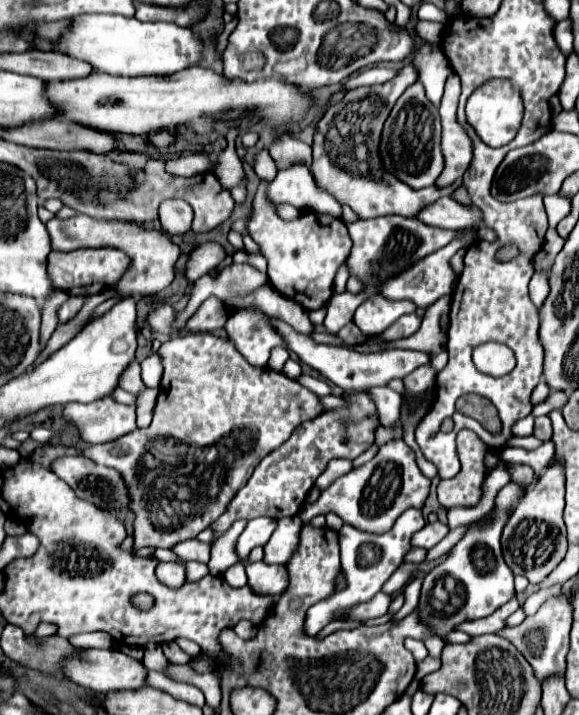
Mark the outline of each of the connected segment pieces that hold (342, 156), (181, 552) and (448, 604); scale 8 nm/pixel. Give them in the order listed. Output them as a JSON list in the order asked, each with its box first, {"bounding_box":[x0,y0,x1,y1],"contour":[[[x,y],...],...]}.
[{"bounding_box":[311,62,459,218],"contour":[[[407,62],[399,76],[391,82],[377,86],[361,86],[349,90],[341,100],[337,100],[317,122],[315,140],[313,140],[313,166],[311,172],[319,186],[331,192],[341,204],[347,204],[359,218],[377,218],[385,214],[401,214],[401,216],[417,216],[423,206],[437,202],[443,196],[453,196],[459,188],[459,182],[451,186],[429,186],[421,190],[413,190],[407,184],[399,182],[393,174],[385,172],[377,158],[379,134],[385,118],[389,116],[397,98],[419,80],[419,72],[413,62]]]},{"bounding_box":[171,538,211,564],"contour":[[[195,538],[195,540],[187,540],[187,542],[179,542],[179,544],[175,544],[171,550],[173,550],[183,562],[197,560],[197,562],[207,564],[209,558],[211,558],[211,544],[199,542],[197,538]]]},{"bounding_box":[417,482,527,638],"contour":[[[513,482],[501,488],[495,496],[495,506],[489,512],[489,518],[485,522],[473,522],[463,534],[463,538],[447,552],[447,558],[425,576],[417,610],[419,616],[435,628],[435,634],[439,638],[451,632],[453,626],[457,626],[459,622],[489,616],[515,596],[513,572],[507,568],[503,560],[499,540],[509,514],[513,512],[525,490],[527,484],[521,482]]]}]

